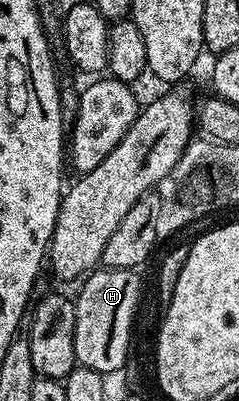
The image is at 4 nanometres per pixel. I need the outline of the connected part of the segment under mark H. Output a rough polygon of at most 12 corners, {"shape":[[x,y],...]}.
{"shape":[[97,268],[73,304],[75,356],[106,376],[131,354],[141,282]]}

